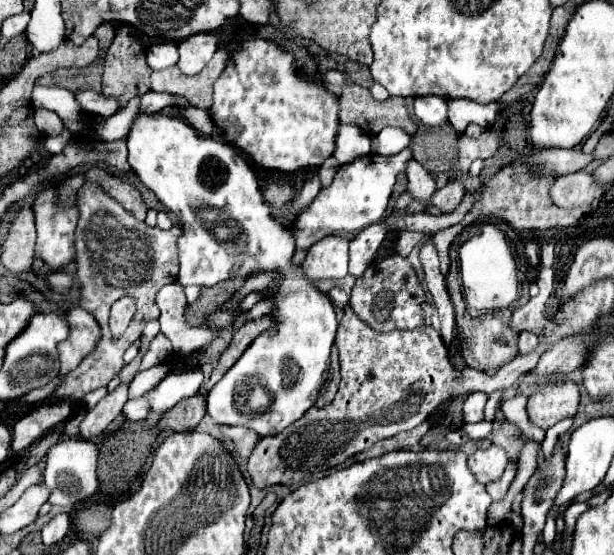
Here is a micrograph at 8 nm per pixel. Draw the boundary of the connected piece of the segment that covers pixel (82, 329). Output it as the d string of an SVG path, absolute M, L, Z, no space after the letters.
M73 307L65 313L69 323L69 337L57 345L59 361L61 361L61 375L67 375L73 371L85 355L91 353L95 347L101 331L97 321L91 313L87 313L81 307Z

